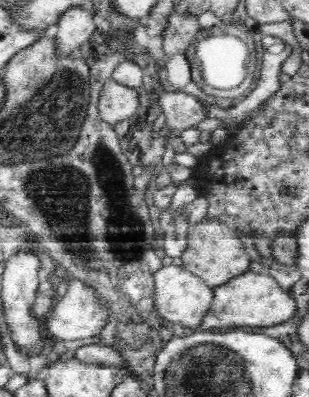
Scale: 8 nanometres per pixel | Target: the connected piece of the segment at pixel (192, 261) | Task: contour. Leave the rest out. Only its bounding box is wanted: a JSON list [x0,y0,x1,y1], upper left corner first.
[180,219,251,287]

